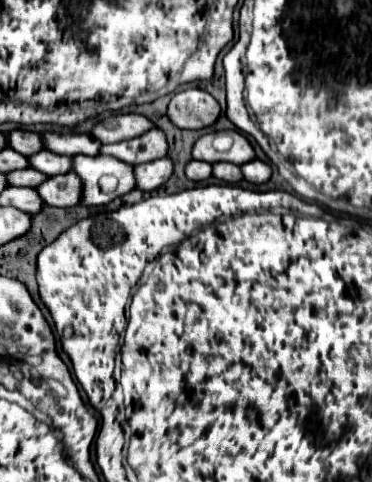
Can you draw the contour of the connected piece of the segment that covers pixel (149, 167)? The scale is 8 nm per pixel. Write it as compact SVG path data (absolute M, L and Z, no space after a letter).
M168 157L154 159L154 161L134 167L136 189L140 191L154 191L162 183L166 183L170 175L172 175L172 161Z

